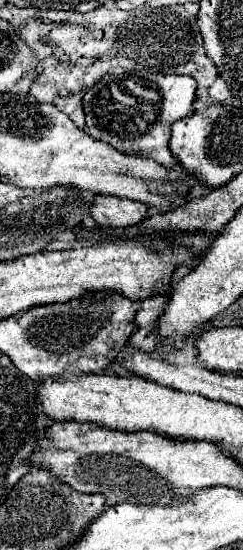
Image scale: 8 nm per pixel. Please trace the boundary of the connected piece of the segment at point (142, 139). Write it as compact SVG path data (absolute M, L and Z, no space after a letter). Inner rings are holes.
M112 69L84 95L86 127L94 139L100 139L124 153L146 155L160 165L172 167L176 163L168 149L170 127L174 121L194 113L196 81L188 75L164 73L126 73Z

